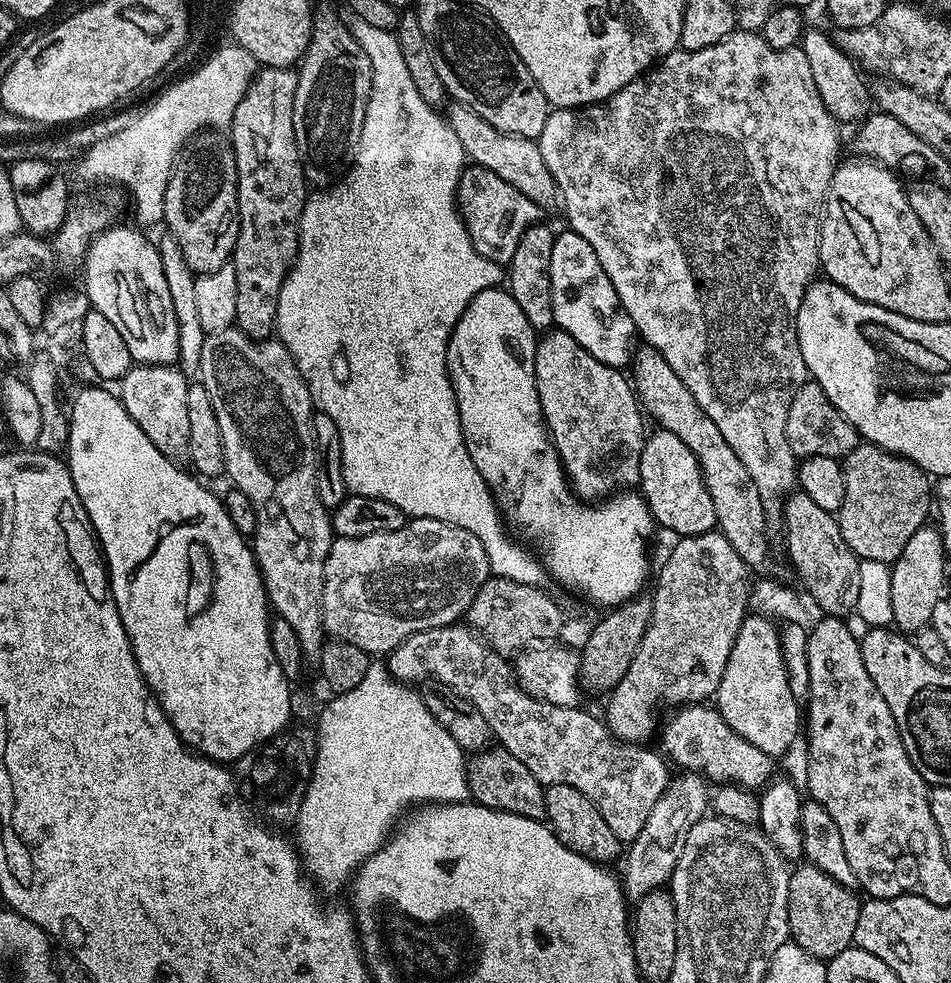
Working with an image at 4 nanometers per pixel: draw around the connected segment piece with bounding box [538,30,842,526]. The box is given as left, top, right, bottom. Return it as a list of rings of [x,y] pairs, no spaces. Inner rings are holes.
[[[737,30],[731,32],[722,42],[718,42],[714,46],[706,46],[706,50],[672,52],[651,70],[645,71],[626,86],[622,86],[622,90],[618,90],[608,100],[599,100],[597,104],[583,104],[581,108],[557,108],[549,111],[546,126],[542,126],[542,134],[538,138],[542,162],[546,162],[546,170],[550,170],[550,174],[554,178],[559,203],[561,205],[564,203],[564,216],[568,219],[567,227],[571,231],[577,232],[582,238],[586,238],[586,242],[590,242],[590,246],[594,246],[594,254],[598,254],[598,262],[602,262],[602,270],[606,270],[606,278],[610,278],[610,282],[614,282],[614,290],[618,290],[620,304],[626,310],[626,314],[630,314],[639,339],[647,347],[658,350],[658,354],[666,362],[670,362],[670,370],[674,370],[674,374],[678,374],[678,378],[682,378],[686,390],[690,390],[690,394],[694,394],[694,402],[698,402],[698,406],[702,406],[702,410],[706,410],[706,414],[710,414],[714,426],[718,426],[718,430],[722,430],[722,438],[726,438],[726,442],[730,442],[730,450],[734,450],[734,454],[738,454],[738,458],[742,458],[742,466],[746,466],[746,474],[750,474],[750,478],[754,478],[754,486],[758,486],[758,494],[764,507],[764,516],[772,526],[781,523],[784,502],[788,498],[788,493],[793,491],[798,484],[796,479],[798,458],[790,450],[790,442],[786,442],[786,414],[790,414],[790,402],[794,402],[794,394],[798,394],[800,387],[809,379],[809,374],[806,362],[802,358],[802,350],[798,346],[796,319],[798,318],[798,306],[802,302],[806,290],[811,286],[813,280],[817,279],[818,273],[821,271],[820,222],[828,198],[828,188],[832,184],[832,176],[835,174],[836,165],[842,156],[840,153],[840,132],[836,128],[839,128],[837,120],[830,114],[830,110],[826,110],[826,106],[822,102],[822,94],[818,94],[818,86],[814,86],[814,78],[810,75],[810,66],[806,63],[803,47],[771,48],[764,41],[760,32]]]

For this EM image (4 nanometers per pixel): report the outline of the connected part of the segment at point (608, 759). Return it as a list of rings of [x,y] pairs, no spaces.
[[[457,622],[422,630],[406,638],[394,651],[387,653],[386,667],[388,674],[401,684],[416,686],[431,677],[462,694],[466,702],[474,702],[474,706],[478,706],[478,714],[486,718],[499,747],[510,750],[510,754],[514,754],[514,758],[518,758],[518,762],[522,762],[522,766],[526,766],[526,770],[530,770],[530,774],[534,774],[534,778],[538,778],[541,784],[574,786],[574,790],[586,794],[586,798],[590,798],[590,802],[598,806],[598,814],[602,814],[606,826],[614,830],[620,841],[631,842],[638,838],[642,826],[646,826],[646,818],[654,808],[654,802],[662,798],[668,785],[670,771],[668,772],[669,765],[665,757],[659,751],[651,752],[648,746],[627,744],[624,740],[619,740],[601,717],[599,720],[598,717],[583,712],[583,707],[563,708],[534,698],[520,687],[514,679],[513,665],[504,660],[507,659],[481,639],[471,627]]]

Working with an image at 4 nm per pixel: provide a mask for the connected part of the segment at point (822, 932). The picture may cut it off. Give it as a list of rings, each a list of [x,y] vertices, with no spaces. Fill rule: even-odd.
[[[797,863],[788,878],[788,934],[791,943],[802,946],[806,954],[825,962],[853,947],[854,926],[858,926],[862,903],[856,894],[853,889],[834,882],[830,874],[822,874],[818,866]]]

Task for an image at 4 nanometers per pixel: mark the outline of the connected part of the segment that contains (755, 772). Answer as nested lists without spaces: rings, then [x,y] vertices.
[[[701,702],[677,707],[673,712],[676,713],[665,724],[663,721],[662,731],[658,736],[658,740],[664,743],[663,751],[667,759],[673,765],[681,764],[681,769],[699,772],[705,780],[716,786],[737,784],[743,788],[760,790],[769,783],[773,775],[773,757],[758,750],[758,746],[753,746],[751,742],[746,742],[746,738],[742,738],[734,730],[730,730],[730,726],[715,707]]]

